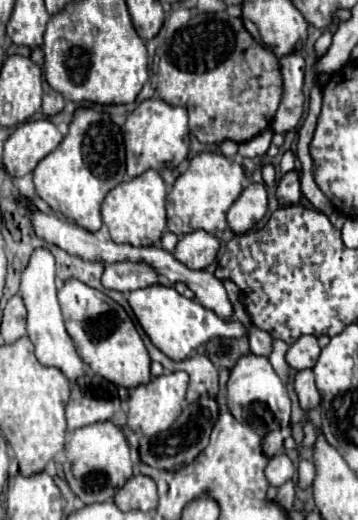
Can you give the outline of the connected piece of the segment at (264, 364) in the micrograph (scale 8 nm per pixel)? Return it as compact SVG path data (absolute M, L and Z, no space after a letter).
M254 353L242 355L236 361L236 365L230 369L226 401L228 401L230 413L240 423L244 423L250 429L254 429L260 437L264 437L266 433L270 433L270 431L280 427L282 415L286 411L286 417L288 417L288 405L290 405L288 391L284 387L284 383L280 381L280 377L276 375L276 371L272 369L268 357L258 357Z

